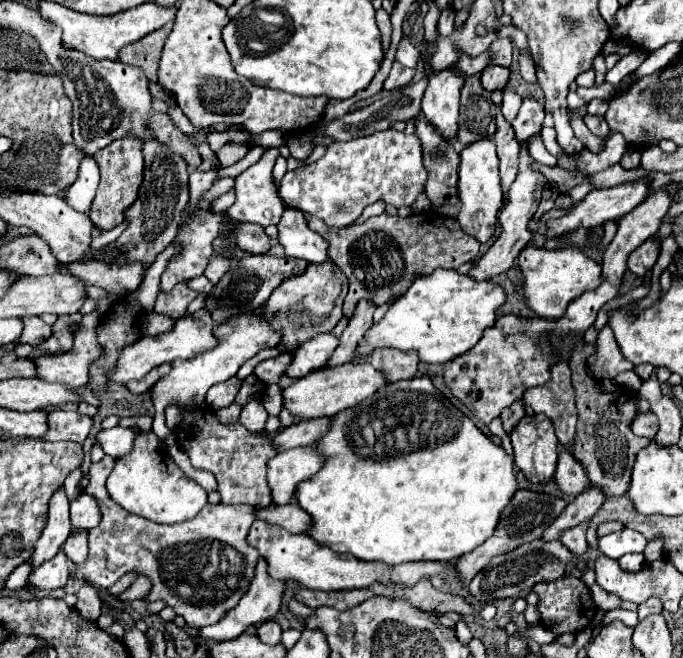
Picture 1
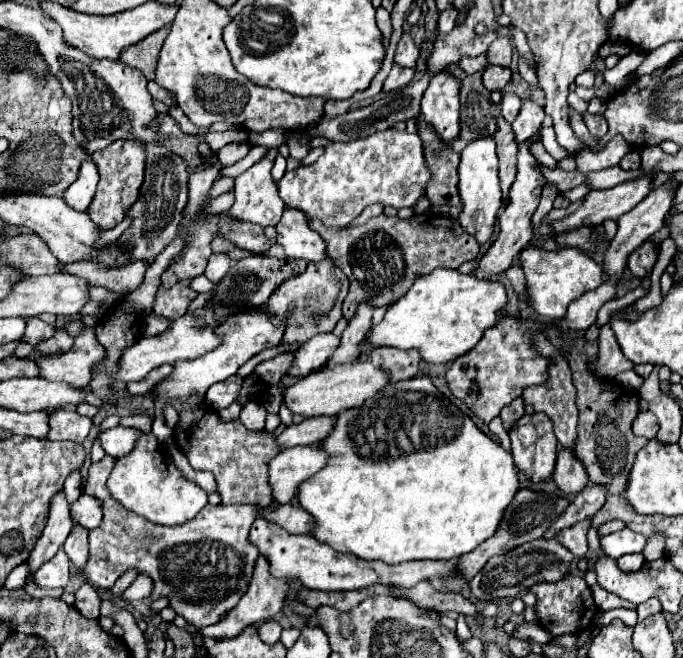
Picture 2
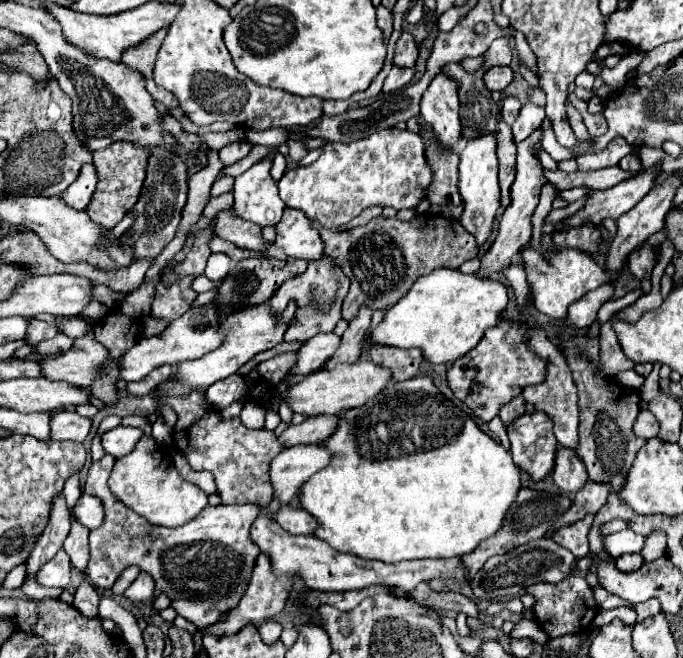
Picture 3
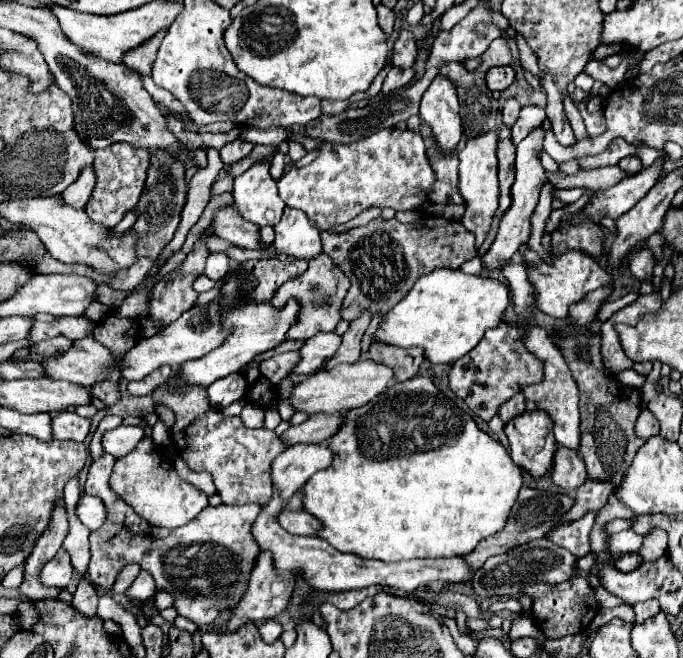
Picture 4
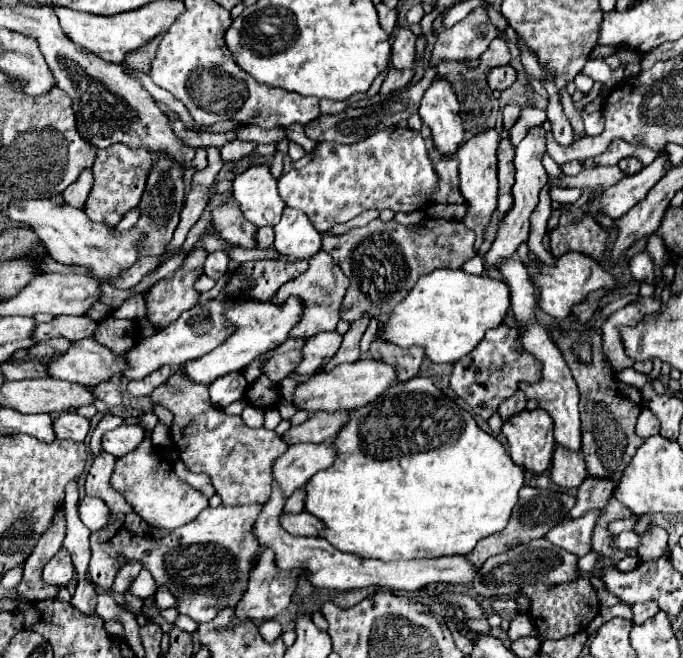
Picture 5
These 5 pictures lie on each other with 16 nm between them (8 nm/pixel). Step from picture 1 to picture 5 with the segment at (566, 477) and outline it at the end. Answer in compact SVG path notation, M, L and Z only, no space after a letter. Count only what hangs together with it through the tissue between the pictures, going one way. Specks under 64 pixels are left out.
M556 446L550 476L558 486L562 486L566 490L574 490L584 482L584 478L588 474L586 474L586 464L584 464L582 456L578 458L576 452L572 452L564 446Z

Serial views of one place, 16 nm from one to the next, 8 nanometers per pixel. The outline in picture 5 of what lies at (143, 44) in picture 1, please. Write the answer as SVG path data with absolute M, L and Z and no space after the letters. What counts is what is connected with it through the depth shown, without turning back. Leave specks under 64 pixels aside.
M160 34L156 40L150 40L144 48L140 48L140 52L132 52L132 56L128 56L128 60L124 60L124 64L128 64L134 70L142 70L144 74L148 74L148 68L152 64L152 56L156 56L156 48L160 44L164 34Z

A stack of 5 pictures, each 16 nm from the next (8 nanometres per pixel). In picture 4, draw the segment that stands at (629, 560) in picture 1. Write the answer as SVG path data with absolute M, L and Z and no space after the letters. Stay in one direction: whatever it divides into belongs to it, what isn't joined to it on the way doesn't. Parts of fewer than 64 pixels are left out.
M638 553L625 554L615 563L615 566L622 572L630 572L637 569L642 562L643 560Z

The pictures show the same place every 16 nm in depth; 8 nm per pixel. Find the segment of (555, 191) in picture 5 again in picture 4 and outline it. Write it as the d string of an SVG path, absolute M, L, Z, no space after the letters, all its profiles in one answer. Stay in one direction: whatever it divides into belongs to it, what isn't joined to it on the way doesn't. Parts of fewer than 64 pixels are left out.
M570 188L570 190L554 190L554 198L558 198L558 200L562 200L562 202L568 202L568 204L572 204L572 202L576 202L582 194L584 194L586 190L584 188Z

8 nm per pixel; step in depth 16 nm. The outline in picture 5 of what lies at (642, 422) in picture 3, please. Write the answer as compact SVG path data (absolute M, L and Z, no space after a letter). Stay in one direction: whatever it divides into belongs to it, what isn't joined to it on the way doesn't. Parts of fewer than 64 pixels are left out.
M642 408L638 422L636 422L636 434L640 438L646 438L646 436L654 436L658 432L660 432L660 422L656 420L656 416L652 416L652 412L648 408Z

